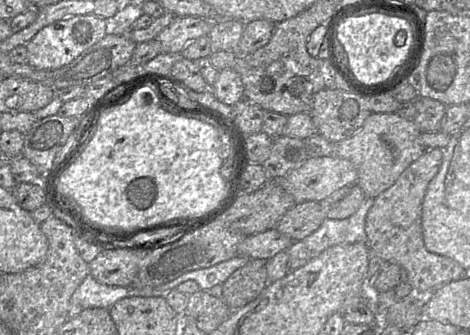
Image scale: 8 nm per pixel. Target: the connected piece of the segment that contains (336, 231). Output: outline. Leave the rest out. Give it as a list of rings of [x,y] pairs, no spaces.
[[[366,197],[358,210],[348,218],[326,218],[316,231],[297,241],[303,241],[314,256],[334,245],[367,243],[365,222],[374,200],[375,198]]]

